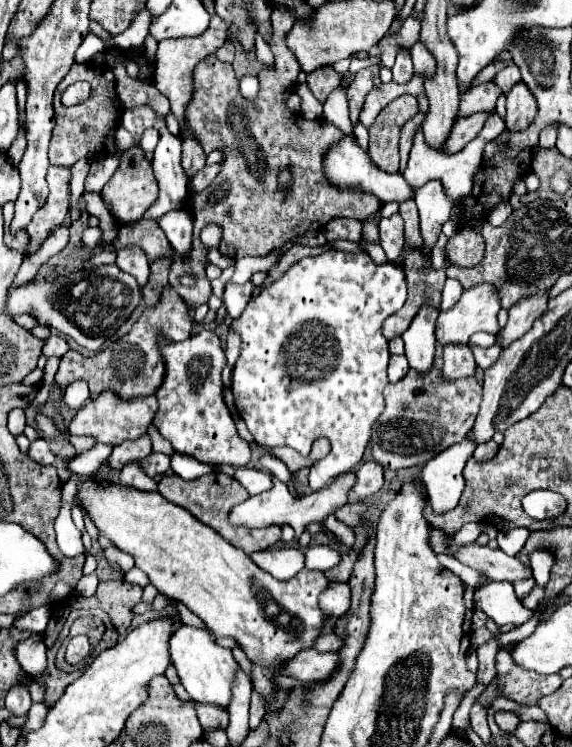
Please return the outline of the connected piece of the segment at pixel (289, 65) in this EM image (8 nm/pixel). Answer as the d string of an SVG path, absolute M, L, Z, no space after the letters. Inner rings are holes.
M282 9L272 11L272 37L268 45L274 53L276 65L274 69L260 71L260 95L254 103L248 103L240 95L238 79L230 63L216 59L216 55L208 55L194 67L192 101L186 107L185 120L200 139L204 151L224 149L224 169L210 187L196 195L188 195L188 207L194 217L194 241L188 259L172 251L172 245L164 239L162 229L156 223L150 223L150 219L140 219L134 225L122 225L112 243L112 251L124 249L126 245L138 245L144 249L150 263L164 259L164 255L172 255L170 285L194 309L210 299L210 281L206 277L208 249L198 237L204 225L214 221L222 225L224 233L219 252L236 260L246 255L268 255L272 249L284 247L290 239L306 231L322 229L330 219L354 217L364 221L380 211L380 201L374 199L374 195L338 189L330 185L322 173L322 155L342 137L342 131L328 121L306 121L300 113L286 107L286 99L294 93L296 77L300 73L298 61L284 43L292 25L292 15L286 15ZM232 147L236 147L236 151L232 151ZM284 169L290 169L292 183L288 189L280 191L276 177ZM182 273L196 275L194 289L180 285L178 277Z

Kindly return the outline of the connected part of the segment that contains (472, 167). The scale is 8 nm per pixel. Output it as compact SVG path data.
M492 115L487 119L480 135L470 141L462 151L458 151L456 155L444 155L442 151L434 151L424 143L424 133L422 129L416 131L414 137L414 145L410 151L410 159L408 159L408 167L404 171L404 179L408 181L410 187L420 187L432 179L438 179L444 185L444 191L448 195L448 199L452 199L452 203L462 203L470 193L472 193L472 179L476 175L476 171L482 167L482 155L484 146L488 139L495 139L505 129L504 120L499 115Z

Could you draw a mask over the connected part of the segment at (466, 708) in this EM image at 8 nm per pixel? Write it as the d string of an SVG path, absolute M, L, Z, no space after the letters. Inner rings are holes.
M477 683L470 691L468 691L453 715L452 727L463 730L470 727L470 709L476 698L480 696L486 688L487 686Z

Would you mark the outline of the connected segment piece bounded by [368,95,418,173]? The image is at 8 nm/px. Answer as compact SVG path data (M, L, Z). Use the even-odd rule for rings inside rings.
M402 95L388 103L378 116L374 125L368 129L369 151L372 161L386 171L396 173L399 169L400 129L418 113L418 101L412 95Z

